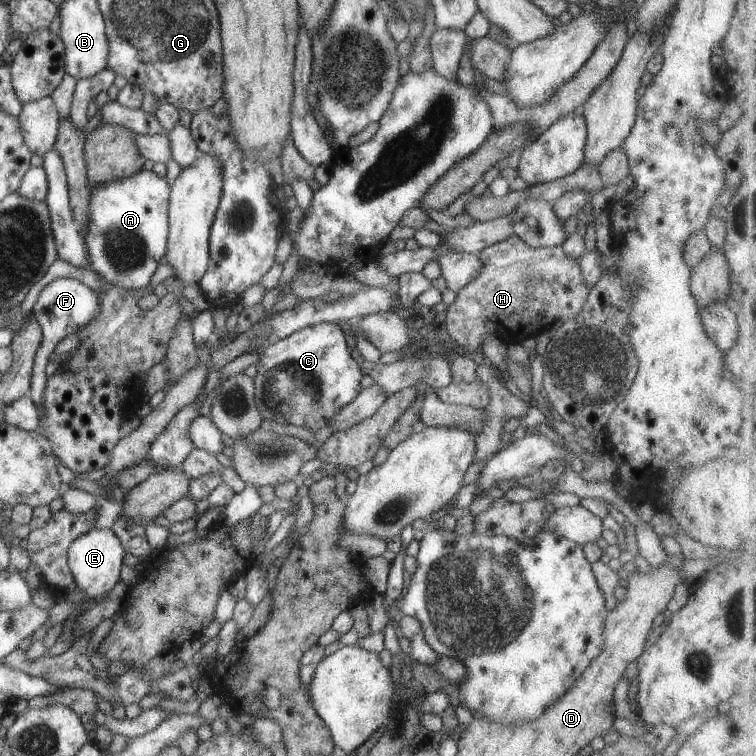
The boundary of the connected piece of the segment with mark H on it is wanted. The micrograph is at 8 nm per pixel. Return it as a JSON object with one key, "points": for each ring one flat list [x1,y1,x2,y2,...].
{"points":[[510,235,483,248,477,256,482,263,479,275,456,293,454,302,446,308,445,319,450,342,471,353,489,333,506,344,515,343,549,330,555,320,571,319,591,288,582,284,578,260,566,258,559,245,530,248]]}

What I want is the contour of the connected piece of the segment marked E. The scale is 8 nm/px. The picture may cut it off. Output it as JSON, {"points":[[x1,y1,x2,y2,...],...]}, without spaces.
{"points":[[109,527,103,529,93,528,91,531,77,536,71,544,69,544,69,547,66,549,66,562,73,576,74,584,77,589,82,591,87,600,94,599,98,601,115,585,115,582,120,580,123,555,123,546,121,546,121,542,119,542]]}

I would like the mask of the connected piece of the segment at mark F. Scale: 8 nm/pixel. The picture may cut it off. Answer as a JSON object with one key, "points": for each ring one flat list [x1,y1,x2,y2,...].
{"points":[[55,278,49,284,43,286,37,300,33,304,31,314,39,324,39,329,42,333,41,344,38,346,34,355,32,365,32,374,30,377,30,388,27,396,36,406,36,409,41,411,40,403,42,402,46,377,44,369,47,363,47,358,56,344,67,334,73,333,79,326,85,325,89,320,95,318,98,313,97,294,89,290,89,288,78,282,75,279]]}

